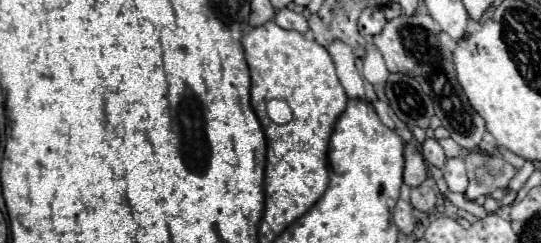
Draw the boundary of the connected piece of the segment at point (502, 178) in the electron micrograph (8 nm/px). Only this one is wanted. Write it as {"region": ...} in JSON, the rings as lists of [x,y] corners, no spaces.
{"region":[[[478,150],[468,152],[466,168],[468,168],[468,178],[470,178],[470,186],[466,190],[468,200],[476,200],[480,196],[492,194],[498,188],[506,188],[508,182],[518,172],[502,156],[486,154]]]}

